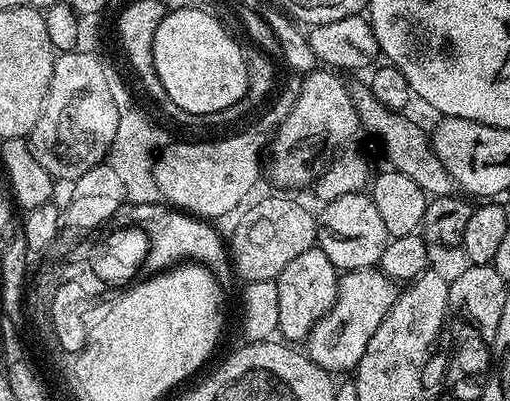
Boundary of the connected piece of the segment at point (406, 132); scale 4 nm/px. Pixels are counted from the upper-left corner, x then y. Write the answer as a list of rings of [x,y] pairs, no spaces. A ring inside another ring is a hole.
[[[368,84],[353,85],[351,92],[353,102],[357,108],[357,119],[362,130],[365,129],[381,144],[381,149],[385,152],[385,157],[389,160],[388,164],[395,171],[407,175],[417,186],[425,192],[426,198],[434,197],[452,197],[455,193],[455,186],[451,175],[447,175],[447,167],[439,163],[439,157],[435,155],[431,144],[431,137],[428,132],[425,133],[412,121],[405,117],[404,112],[388,109],[375,99],[375,95],[369,90]]]

